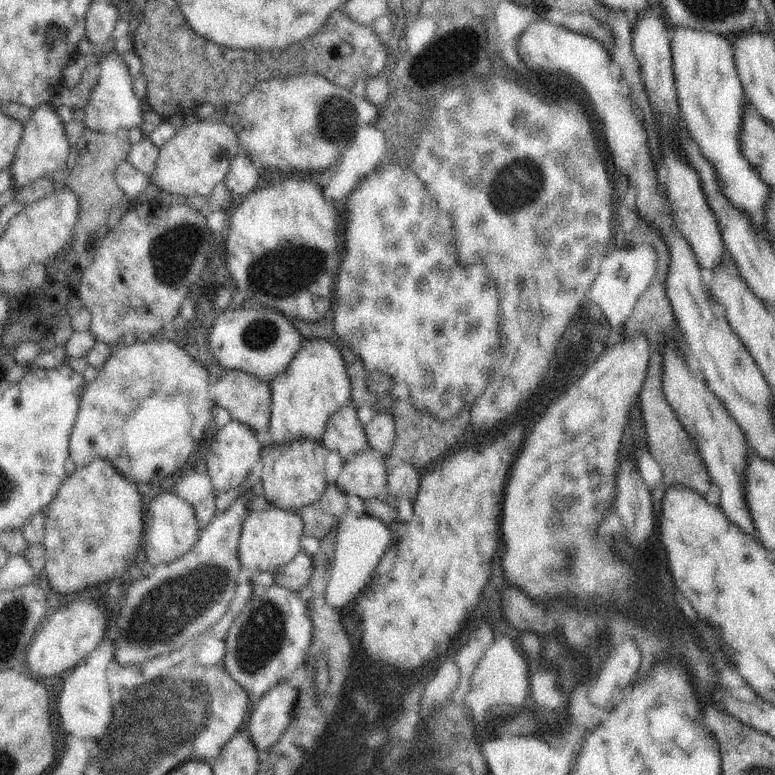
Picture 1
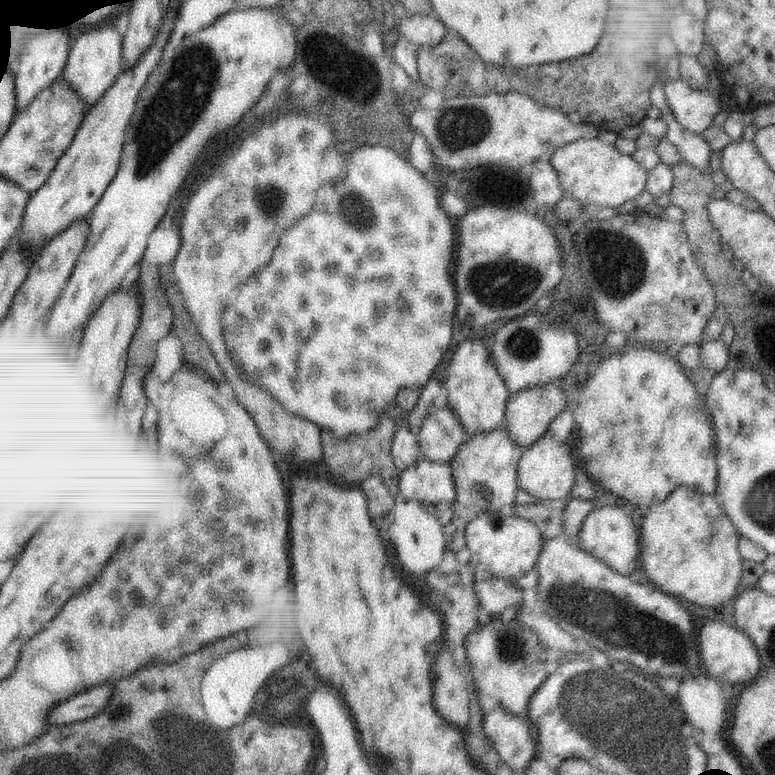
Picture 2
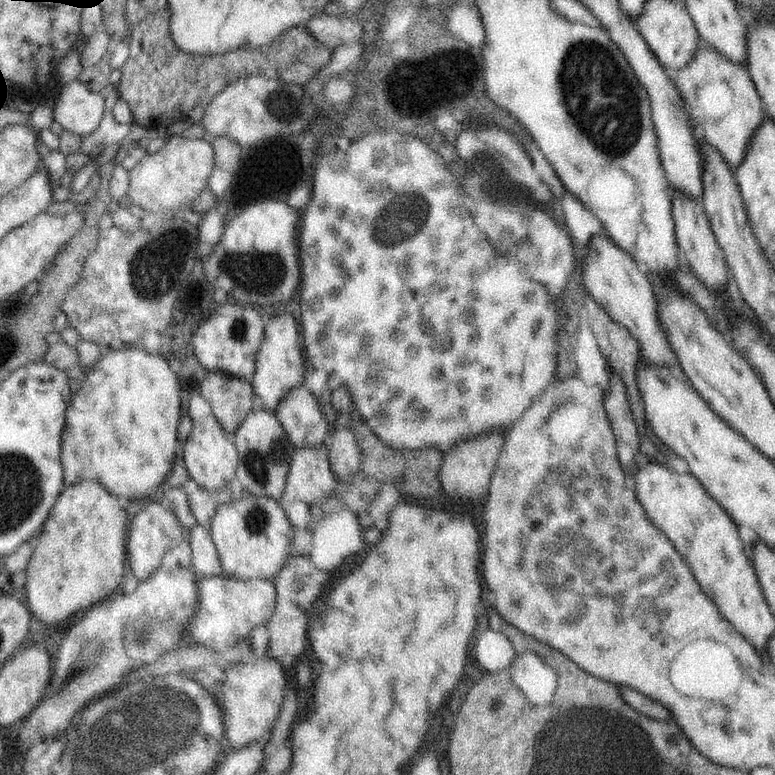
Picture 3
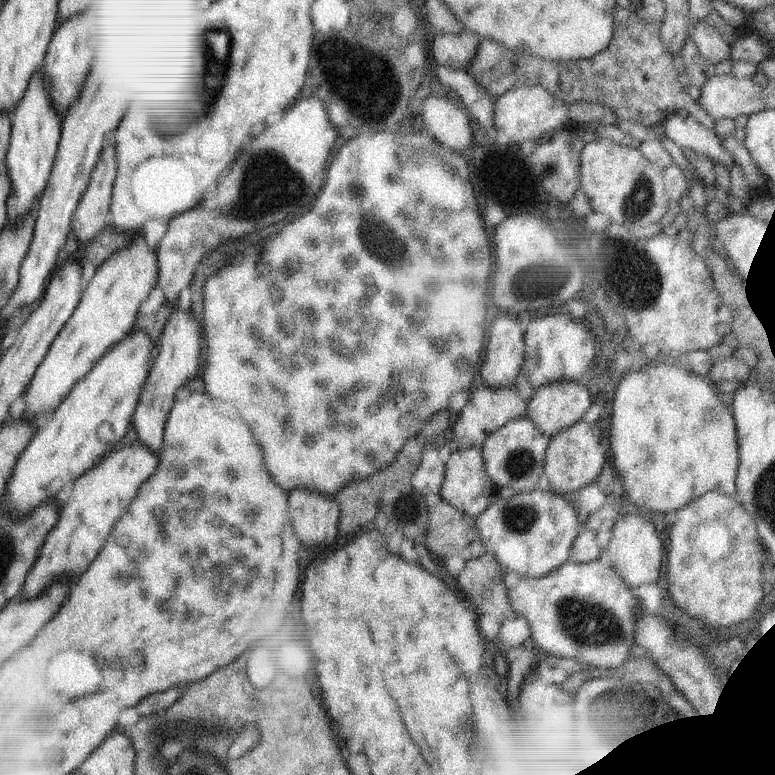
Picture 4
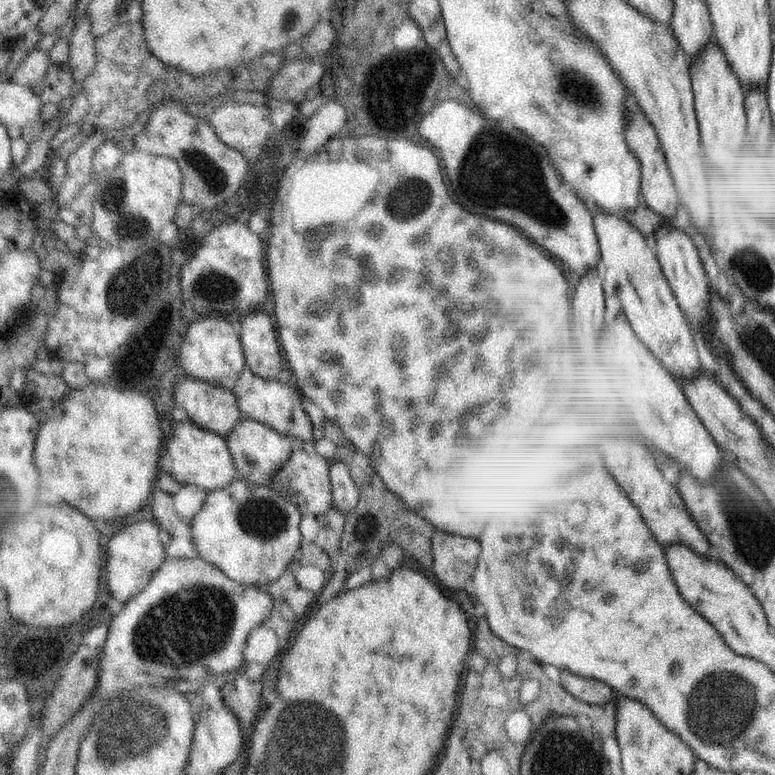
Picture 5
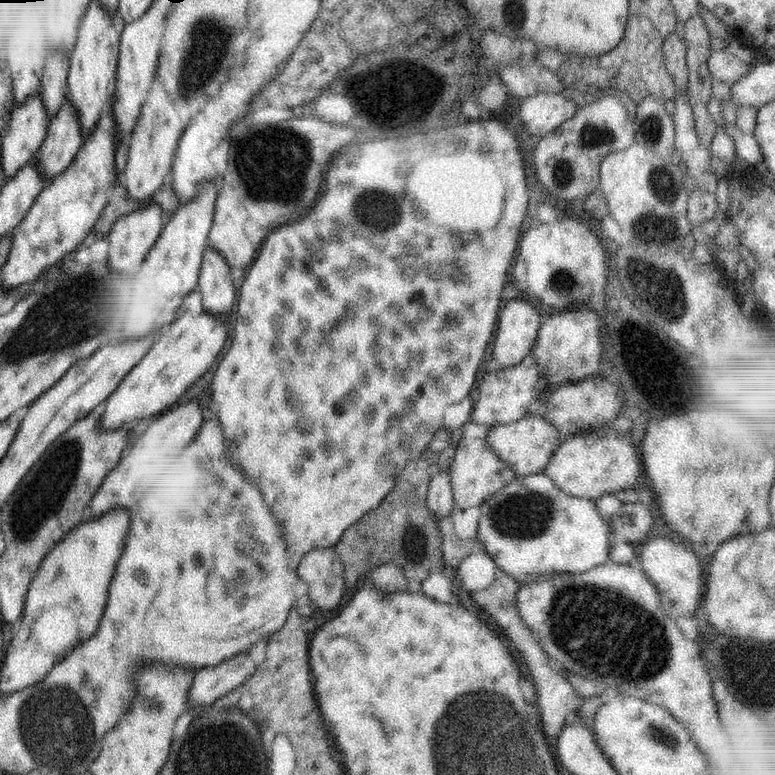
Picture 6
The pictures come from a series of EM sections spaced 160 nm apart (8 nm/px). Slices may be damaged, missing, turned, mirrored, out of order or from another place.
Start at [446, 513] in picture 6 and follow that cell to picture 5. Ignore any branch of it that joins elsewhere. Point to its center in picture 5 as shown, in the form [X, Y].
[344, 494]

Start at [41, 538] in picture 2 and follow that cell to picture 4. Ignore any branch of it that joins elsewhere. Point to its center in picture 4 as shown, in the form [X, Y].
[98, 499]

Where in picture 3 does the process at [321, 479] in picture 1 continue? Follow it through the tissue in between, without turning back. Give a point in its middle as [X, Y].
[264, 455]

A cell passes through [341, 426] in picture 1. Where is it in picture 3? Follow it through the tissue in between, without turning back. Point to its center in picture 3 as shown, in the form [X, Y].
[299, 414]

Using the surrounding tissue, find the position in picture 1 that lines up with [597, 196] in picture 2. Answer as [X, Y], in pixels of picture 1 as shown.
[181, 190]

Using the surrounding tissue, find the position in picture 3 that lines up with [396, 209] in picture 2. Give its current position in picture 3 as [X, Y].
[373, 199]

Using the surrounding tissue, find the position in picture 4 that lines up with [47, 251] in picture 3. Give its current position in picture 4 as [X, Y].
[735, 247]

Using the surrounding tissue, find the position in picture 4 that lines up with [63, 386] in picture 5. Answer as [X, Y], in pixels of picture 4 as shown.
[721, 382]

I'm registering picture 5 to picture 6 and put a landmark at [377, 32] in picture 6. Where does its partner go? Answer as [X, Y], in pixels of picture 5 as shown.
[393, 29]

